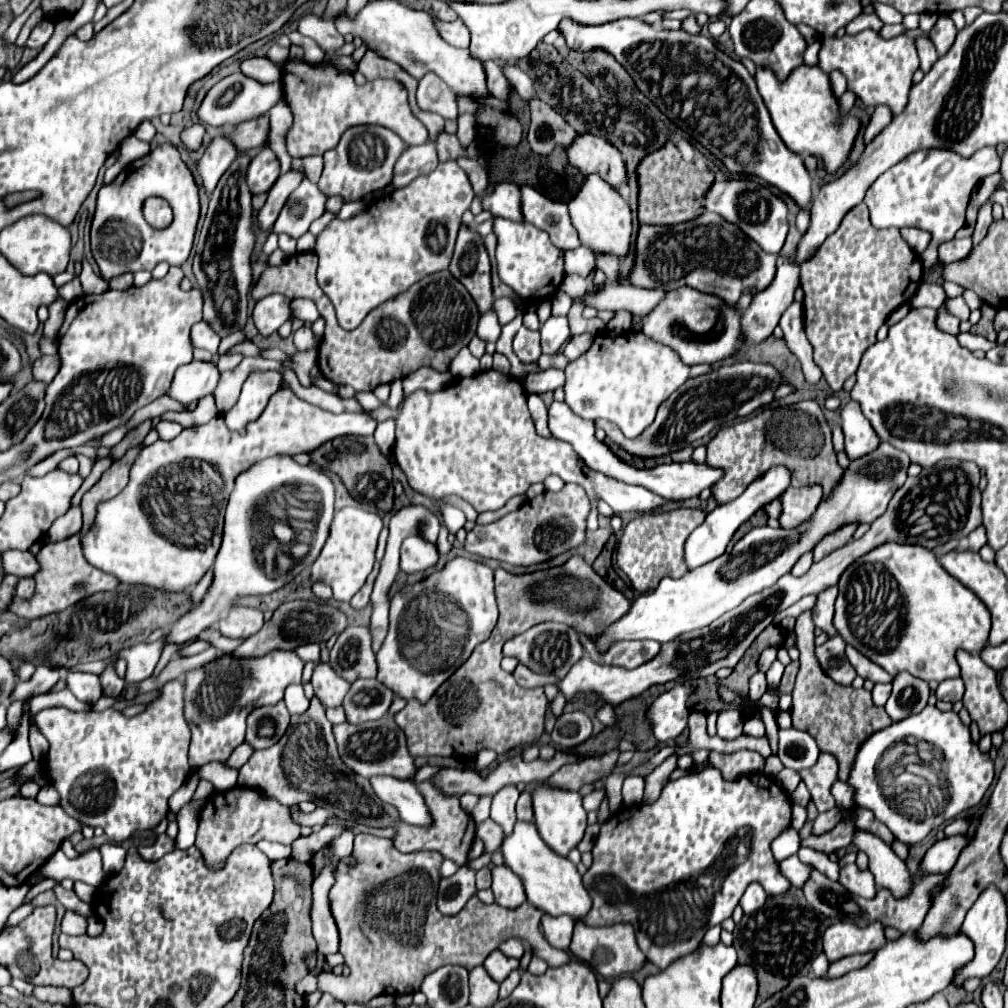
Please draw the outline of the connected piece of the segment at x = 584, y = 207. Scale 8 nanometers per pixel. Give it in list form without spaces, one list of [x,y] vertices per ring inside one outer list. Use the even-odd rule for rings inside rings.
[[[586,174],[582,186],[568,202],[568,212],[572,226],[576,228],[580,242],[590,248],[594,254],[598,252],[612,252],[616,256],[624,256],[630,250],[632,240],[632,212],[628,202],[600,176]]]

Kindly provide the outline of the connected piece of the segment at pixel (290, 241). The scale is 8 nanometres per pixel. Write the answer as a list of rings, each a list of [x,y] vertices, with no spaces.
[[[287,234],[278,235],[278,245],[288,255],[294,255],[296,253],[297,241]]]

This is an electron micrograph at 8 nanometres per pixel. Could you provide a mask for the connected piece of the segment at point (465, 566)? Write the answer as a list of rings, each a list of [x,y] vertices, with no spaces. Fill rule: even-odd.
[[[468,558],[450,560],[444,570],[430,574],[426,580],[402,588],[390,600],[390,628],[382,648],[376,654],[376,680],[392,688],[404,700],[416,698],[420,704],[428,702],[444,680],[448,680],[460,664],[468,660],[472,650],[484,642],[498,622],[498,608],[494,596],[494,570]]]

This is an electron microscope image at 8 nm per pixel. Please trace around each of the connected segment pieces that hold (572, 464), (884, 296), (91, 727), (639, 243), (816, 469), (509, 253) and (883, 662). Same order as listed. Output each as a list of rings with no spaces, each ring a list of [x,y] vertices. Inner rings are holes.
[[[494,369],[480,371],[474,376],[456,378],[452,384],[438,392],[426,392],[416,390],[412,392],[400,410],[390,408],[378,408],[374,412],[374,418],[378,422],[386,418],[396,418],[396,446],[394,456],[404,470],[408,484],[412,490],[428,496],[428,498],[444,498],[450,494],[456,494],[464,500],[468,500],[476,512],[484,510],[498,510],[502,508],[512,496],[526,494],[526,490],[534,482],[544,482],[546,476],[558,474],[564,482],[580,484],[588,498],[590,498],[590,514],[588,514],[588,530],[594,532],[597,527],[598,500],[604,500],[610,504],[610,508],[620,512],[652,512],[654,508],[666,504],[664,498],[656,496],[654,492],[648,492],[642,486],[632,486],[626,482],[620,482],[616,478],[604,476],[602,472],[592,472],[580,456],[576,456],[574,448],[568,442],[562,442],[558,438],[544,438],[536,432],[532,416],[526,406],[526,390],[521,382],[511,376],[506,376]]]
[[[860,202],[856,208],[848,210],[838,230],[824,240],[814,258],[802,264],[800,286],[804,290],[804,330],[808,342],[814,348],[814,362],[822,368],[824,378],[834,392],[842,390],[846,378],[850,378],[858,370],[862,354],[876,342],[876,332],[884,324],[884,320],[908,300],[908,296],[904,294],[912,284],[910,266],[914,260],[916,252],[904,242],[900,230],[876,230],[868,220],[866,204]]]
[[[180,680],[166,682],[146,710],[132,718],[122,716],[118,710],[74,712],[68,708],[44,708],[30,718],[30,724],[50,742],[46,774],[56,780],[56,790],[62,796],[60,806],[68,816],[92,828],[100,826],[116,844],[122,844],[134,832],[152,830],[164,820],[168,814],[168,798],[186,782],[192,770],[188,764],[190,728],[182,714],[182,690]]]
[[[704,212],[688,224],[660,226],[640,224],[634,244],[634,266],[624,282],[640,288],[676,290],[690,286],[700,292],[716,294],[726,302],[738,302],[746,292],[764,290],[776,272],[776,256],[762,252],[736,224],[726,222],[714,212]]]
[[[814,400],[780,408],[762,408],[744,422],[720,428],[718,434],[706,444],[706,464],[724,472],[722,480],[710,488],[716,504],[738,498],[750,482],[768,472],[772,466],[786,466],[792,472],[792,486],[822,484],[824,496],[832,492],[844,472],[836,462],[830,424]]]
[[[498,218],[494,232],[498,236],[496,262],[500,280],[506,282],[522,300],[552,296],[564,278],[564,250],[552,246],[548,234],[528,222]]]
[[[880,544],[880,548],[872,548],[872,552],[866,552],[864,556],[860,556],[860,560],[854,560],[846,570],[844,574],[840,576],[838,580],[838,598],[836,598],[836,614],[834,614],[834,626],[838,630],[838,634],[844,638],[846,644],[854,646],[858,652],[862,652],[864,656],[868,656],[872,662],[876,662],[878,666],[882,666],[888,674],[896,676],[898,672],[902,670],[908,670],[912,676],[918,676],[926,682],[930,680],[936,680],[936,682],[942,682],[946,678],[956,678],[960,676],[960,666],[954,658],[956,650],[962,648],[966,652],[972,652],[972,654],[978,654],[986,642],[988,642],[988,632],[990,632],[990,612],[988,608],[980,602],[978,596],[974,596],[974,592],[970,592],[968,588],[964,588],[964,584],[960,584],[954,576],[950,576],[938,562],[936,554],[924,546],[918,546],[918,544]]]

